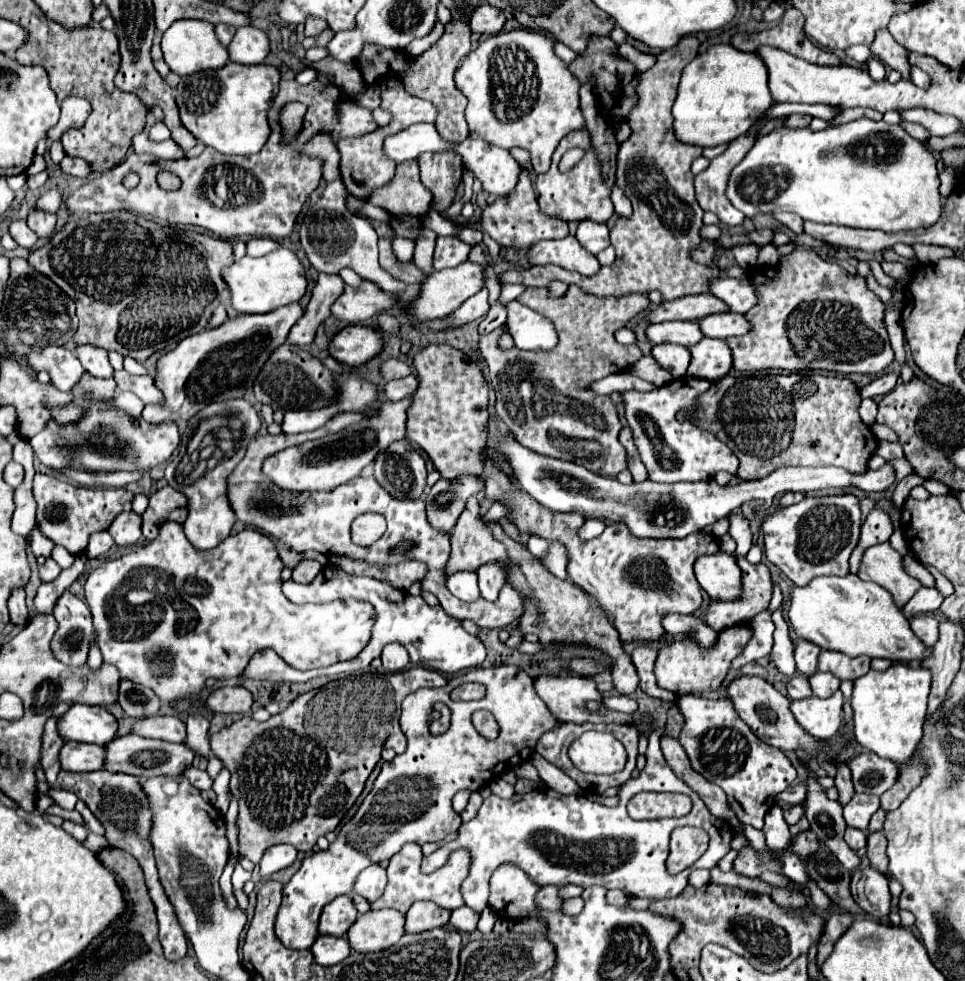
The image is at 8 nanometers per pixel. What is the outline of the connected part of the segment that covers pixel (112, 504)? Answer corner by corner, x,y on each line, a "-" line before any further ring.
35,473
33,495
37,501
37,525
45,537
53,543
63,545
71,555
85,551
89,535
105,531
117,513
131,511
133,493
127,489
87,489
59,481
45,473

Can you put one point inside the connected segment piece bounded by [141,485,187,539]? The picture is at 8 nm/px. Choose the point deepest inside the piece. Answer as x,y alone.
166,504

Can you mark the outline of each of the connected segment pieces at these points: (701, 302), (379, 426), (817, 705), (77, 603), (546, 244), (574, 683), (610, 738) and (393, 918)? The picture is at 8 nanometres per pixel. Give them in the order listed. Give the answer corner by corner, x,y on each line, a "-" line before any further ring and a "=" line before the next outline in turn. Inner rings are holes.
701,293
701,295
687,295
687,297
679,297
673,301
663,301
657,309
647,313
647,323
661,323
661,321
673,321
673,319
699,319
703,315
709,313
719,313
719,311
727,311
727,305
709,295
709,293
=
409,399
403,401
387,401
381,405
377,415
369,415
363,423
351,425
335,435
327,435
317,441
305,441
297,447
283,449
263,461
263,473
271,479
275,487
289,493
303,493
303,491
333,491
335,487
359,477
361,469
367,467
375,455
387,449
393,441
405,437
405,411
411,403
=
837,691
827,699
807,697
803,701
793,701
791,713
809,735
813,735
819,741
825,741
835,737
835,733
843,723
841,705
843,705
843,695
841,691
=
65,591
51,613
59,623
59,629
51,641
53,655
65,665
83,665
87,661
93,633
93,621
87,603
=
573,235
557,241
539,241
527,253
529,265
557,265
567,271
575,271
581,275
595,275
599,273
601,265
595,255
583,251
579,241
=
539,675
533,679
537,695
543,699
547,709
563,723
585,723
593,715
585,709
585,701
599,701
601,693
595,687
593,679
567,675
=
587,731
568,749
572,763
585,773
617,773
625,767
627,751
611,733
=
395,909
367,911
365,915
359,915
357,921
349,927
347,941
357,953
383,951
401,939
405,933
403,925
405,917

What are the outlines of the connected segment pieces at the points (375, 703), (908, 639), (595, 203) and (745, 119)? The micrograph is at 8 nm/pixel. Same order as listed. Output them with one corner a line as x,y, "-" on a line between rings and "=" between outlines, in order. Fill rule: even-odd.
413,667
401,673
363,673
357,677
337,679
321,689
299,695
283,713
273,715
265,723
243,717
223,731
211,735
211,753
231,771
231,793
239,801
237,843
239,857
259,863
261,855
281,843
295,845
297,851
311,851
317,839
335,831
343,815
361,795
367,777
381,759
385,747
403,751
405,735
399,729
401,701
419,687
443,687
447,679
437,671
=
853,573
845,577
815,577
809,585
791,589
789,621
797,637
849,657
887,657
895,663
931,657
931,649
911,631
909,621
893,603
891,595
877,583
863,581
=
585,129
583,131
571,131
567,137
561,139
561,143
557,145
557,149
553,153
551,169
543,175
537,175
535,189
537,189
537,199
539,199
541,211
551,215
551,217
559,217
559,219
565,219
565,221
585,221
585,219
589,219
589,221
595,221
595,223
607,223
607,219
613,215
613,203
609,199
611,191
607,191
607,187
603,187
603,183
601,183
599,163
595,159
595,153
591,151
589,133
-
571,147
583,147
587,153
585,153
585,157
581,159
579,165
575,165
567,173
561,173
559,171
559,159
=
713,45
705,53
697,55
683,69
681,83
677,89
677,99
673,105
675,137
685,145
697,145
697,147
717,147
721,143
729,143
745,135
757,121
757,117
761,117
773,103
775,99
767,91
767,69
755,53
743,53
731,45

